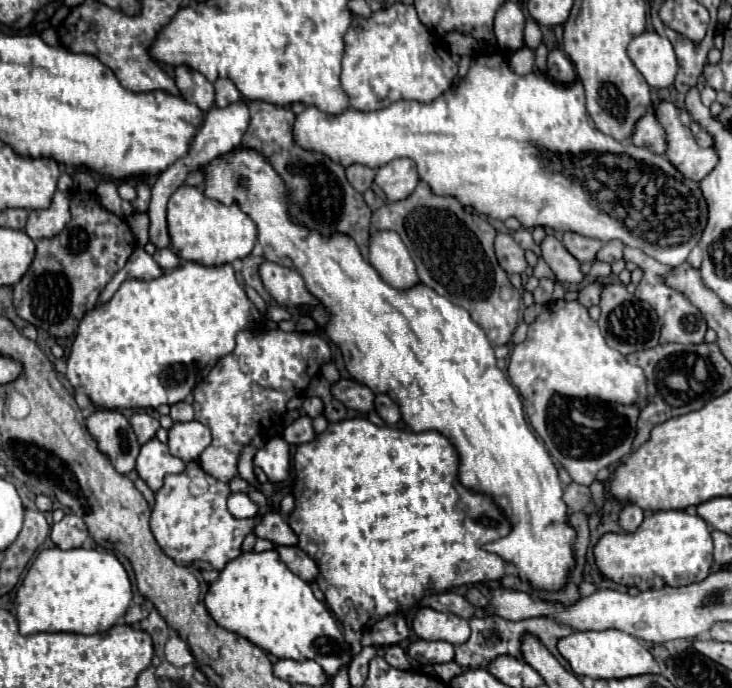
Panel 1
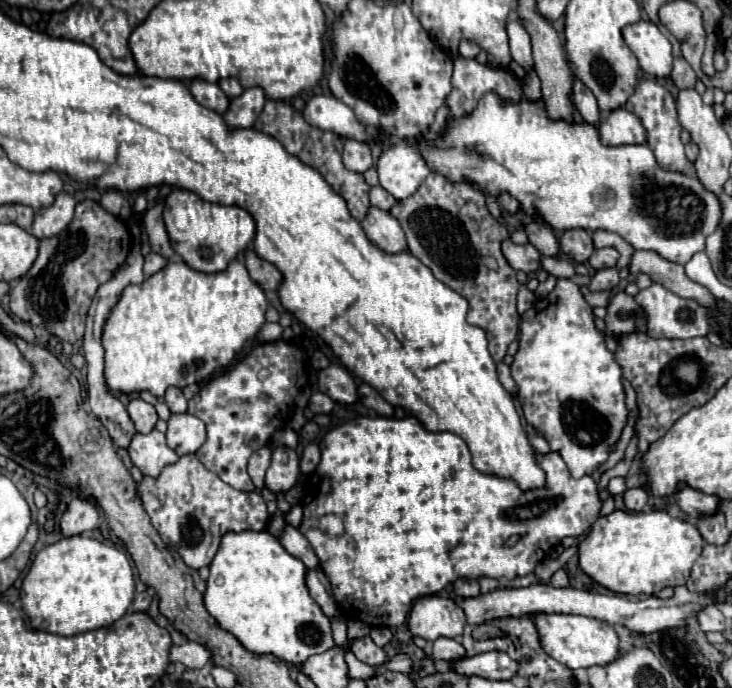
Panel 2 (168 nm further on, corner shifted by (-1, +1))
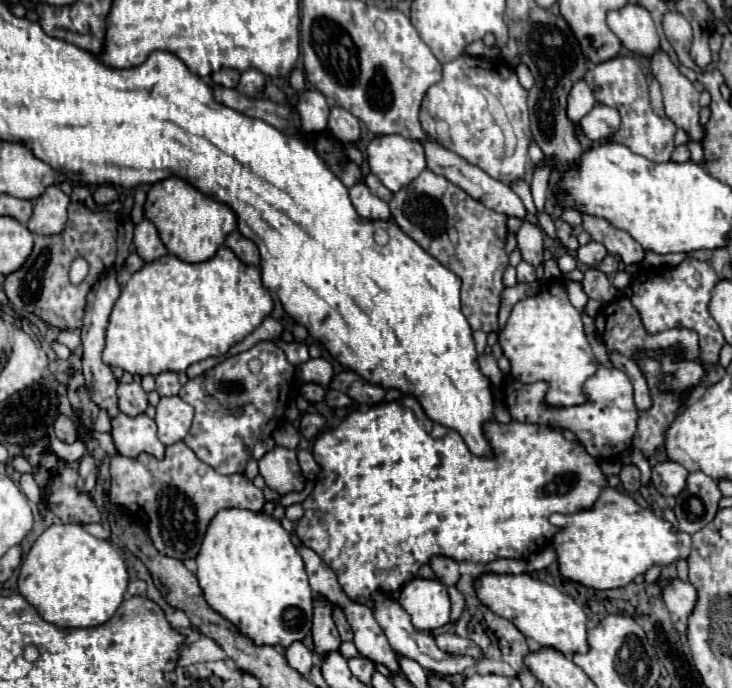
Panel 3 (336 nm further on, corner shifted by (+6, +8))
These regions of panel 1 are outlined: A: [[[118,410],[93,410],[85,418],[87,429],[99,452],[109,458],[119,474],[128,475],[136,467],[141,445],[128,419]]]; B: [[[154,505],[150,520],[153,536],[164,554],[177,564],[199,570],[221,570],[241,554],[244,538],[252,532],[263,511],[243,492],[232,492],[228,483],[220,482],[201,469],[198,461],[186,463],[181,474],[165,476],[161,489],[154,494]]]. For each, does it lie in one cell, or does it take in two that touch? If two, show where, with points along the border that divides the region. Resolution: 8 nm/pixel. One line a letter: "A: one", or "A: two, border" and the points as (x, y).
A: one
B: two, border (231, 491), (227, 496), (226, 508), (234, 517), (252, 517), (260, 511)

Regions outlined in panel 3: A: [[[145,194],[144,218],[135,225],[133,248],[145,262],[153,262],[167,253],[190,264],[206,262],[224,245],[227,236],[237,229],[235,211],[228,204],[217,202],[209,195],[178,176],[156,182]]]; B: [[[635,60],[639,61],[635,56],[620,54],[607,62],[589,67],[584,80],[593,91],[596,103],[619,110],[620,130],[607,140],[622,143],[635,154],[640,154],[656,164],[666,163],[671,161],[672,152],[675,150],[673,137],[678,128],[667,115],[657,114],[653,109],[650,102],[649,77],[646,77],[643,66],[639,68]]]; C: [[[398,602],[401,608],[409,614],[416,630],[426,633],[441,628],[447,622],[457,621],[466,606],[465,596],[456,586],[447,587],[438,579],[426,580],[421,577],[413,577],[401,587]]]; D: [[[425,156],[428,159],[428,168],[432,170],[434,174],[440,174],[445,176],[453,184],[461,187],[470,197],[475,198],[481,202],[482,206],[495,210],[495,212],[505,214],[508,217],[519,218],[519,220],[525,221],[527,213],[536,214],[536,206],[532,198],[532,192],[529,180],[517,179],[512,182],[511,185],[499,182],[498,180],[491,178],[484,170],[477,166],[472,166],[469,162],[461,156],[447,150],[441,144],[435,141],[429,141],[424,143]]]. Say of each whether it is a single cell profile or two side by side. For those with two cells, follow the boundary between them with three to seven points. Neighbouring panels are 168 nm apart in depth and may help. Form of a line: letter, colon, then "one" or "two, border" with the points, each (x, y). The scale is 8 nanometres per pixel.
A: two, border (144, 218), (146, 217), (156, 227), (158, 236), (168, 252)
B: one
C: two, border (448, 587), (450, 604), (450, 620)
D: two, border (510, 185), (510, 189), (520, 199), (528, 212)

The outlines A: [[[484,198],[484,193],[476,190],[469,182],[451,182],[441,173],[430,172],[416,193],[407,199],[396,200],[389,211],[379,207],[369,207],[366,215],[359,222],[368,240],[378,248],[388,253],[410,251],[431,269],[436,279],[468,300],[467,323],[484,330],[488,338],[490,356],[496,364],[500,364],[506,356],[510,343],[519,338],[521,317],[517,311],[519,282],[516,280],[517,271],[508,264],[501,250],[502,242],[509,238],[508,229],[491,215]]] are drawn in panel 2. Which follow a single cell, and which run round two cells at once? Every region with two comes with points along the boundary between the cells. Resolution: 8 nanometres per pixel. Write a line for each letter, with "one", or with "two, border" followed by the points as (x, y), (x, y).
A: two, border (388, 212), (399, 223), (405, 237), (407, 249)

